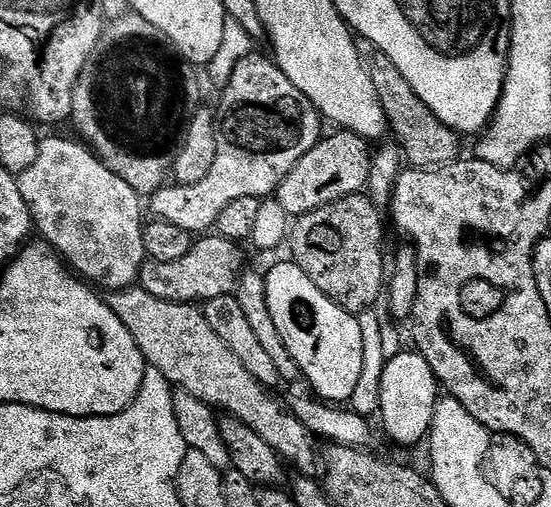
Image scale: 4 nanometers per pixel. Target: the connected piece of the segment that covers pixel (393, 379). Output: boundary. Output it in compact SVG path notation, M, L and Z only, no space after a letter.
M404 349L397 357L386 360L381 373L381 393L379 394L379 406L377 414L383 418L383 427L387 430L387 435L395 443L400 443L403 447L411 447L414 443L419 443L428 438L433 425L433 413L441 398L441 384L435 378L433 369L429 369L429 361L419 355L418 350Z

